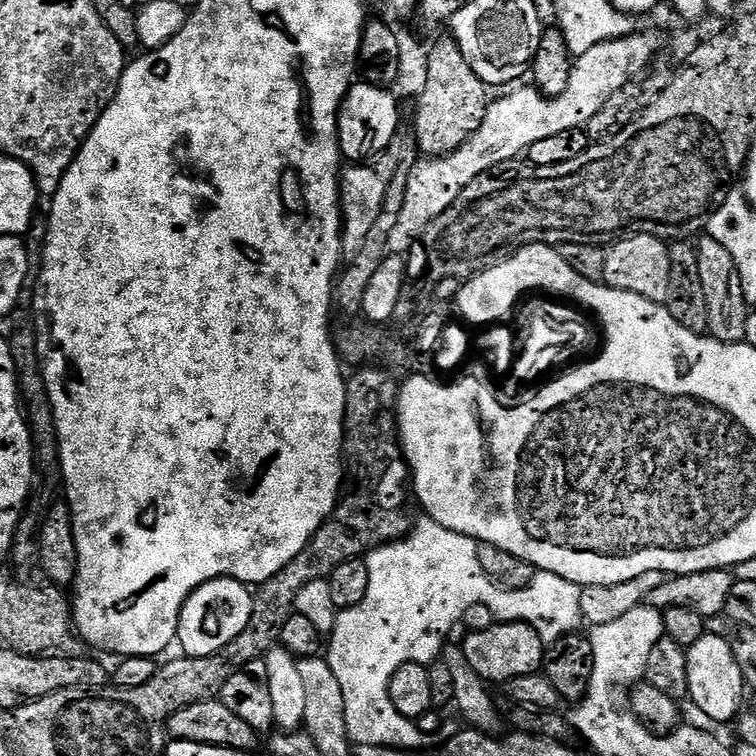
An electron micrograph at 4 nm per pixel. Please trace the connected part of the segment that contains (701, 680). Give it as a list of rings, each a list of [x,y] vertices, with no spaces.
[[[706,634],[686,649],[688,653],[688,700],[696,703],[696,708],[708,720],[724,724],[735,721],[741,715],[740,699],[746,693],[744,675],[734,658],[734,650],[727,639]]]

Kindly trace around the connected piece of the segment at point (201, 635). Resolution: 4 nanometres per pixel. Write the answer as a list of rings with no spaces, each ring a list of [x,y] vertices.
[[[211,580],[206,582],[182,606],[178,644],[181,644],[185,656],[205,656],[222,650],[242,630],[246,630],[246,622],[250,622],[252,613],[252,597],[249,585],[239,580]]]

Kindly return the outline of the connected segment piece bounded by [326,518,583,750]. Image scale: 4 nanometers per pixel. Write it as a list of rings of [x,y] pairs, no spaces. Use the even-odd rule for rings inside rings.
[[[420,518],[412,525],[411,532],[402,537],[400,540],[394,540],[390,544],[382,544],[379,548],[372,549],[367,553],[366,559],[368,569],[370,570],[370,590],[366,590],[366,598],[362,598],[362,602],[358,602],[358,606],[353,608],[345,608],[336,617],[336,624],[330,633],[330,639],[326,644],[326,659],[330,666],[330,670],[334,672],[334,676],[338,678],[338,683],[342,688],[343,697],[345,699],[345,722],[348,736],[353,745],[365,744],[366,746],[386,746],[387,748],[407,748],[415,750],[415,748],[424,748],[430,742],[430,736],[423,733],[419,723],[407,720],[402,714],[398,714],[398,710],[394,710],[394,702],[390,702],[390,678],[394,678],[394,674],[404,664],[426,664],[430,665],[443,653],[446,645],[449,643],[452,631],[463,621],[466,610],[470,610],[470,606],[486,606],[500,622],[519,622],[528,624],[531,628],[538,630],[539,637],[542,638],[546,646],[557,644],[564,636],[575,633],[583,625],[581,618],[581,585],[570,582],[568,579],[562,578],[558,574],[550,574],[549,572],[537,571],[536,580],[530,586],[526,586],[526,590],[506,590],[502,585],[495,584],[486,574],[486,570],[482,570],[482,566],[478,564],[478,550],[476,549],[477,541],[471,540],[466,534],[458,534],[454,530],[446,530],[446,526],[438,526],[438,522],[427,518]]]

